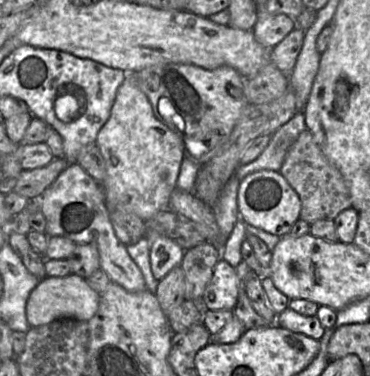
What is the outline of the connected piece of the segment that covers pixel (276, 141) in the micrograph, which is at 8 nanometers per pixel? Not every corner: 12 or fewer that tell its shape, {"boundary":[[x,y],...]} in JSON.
{"boundary":[[296,114],[272,135],[237,179],[261,170],[279,172],[288,150],[307,127]]}

